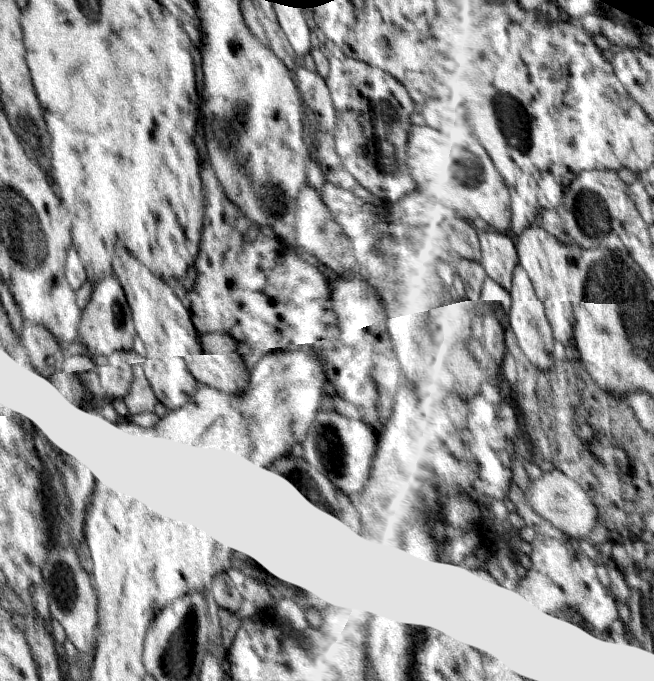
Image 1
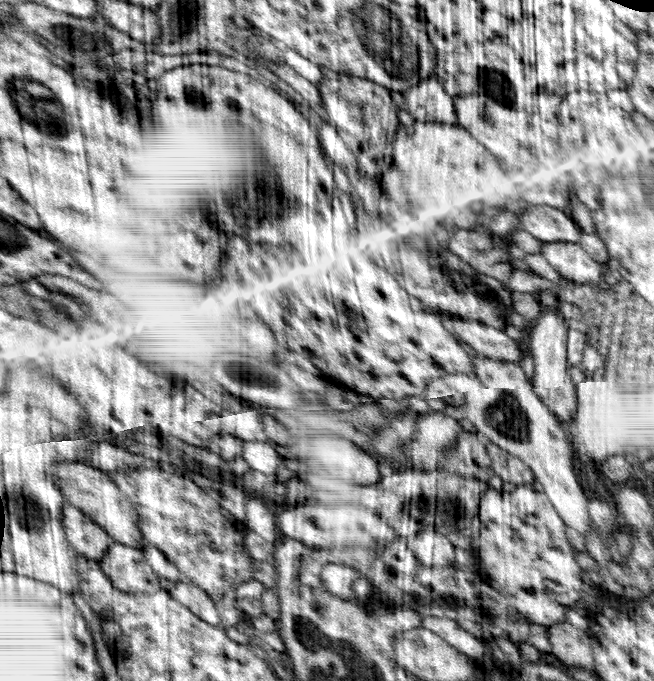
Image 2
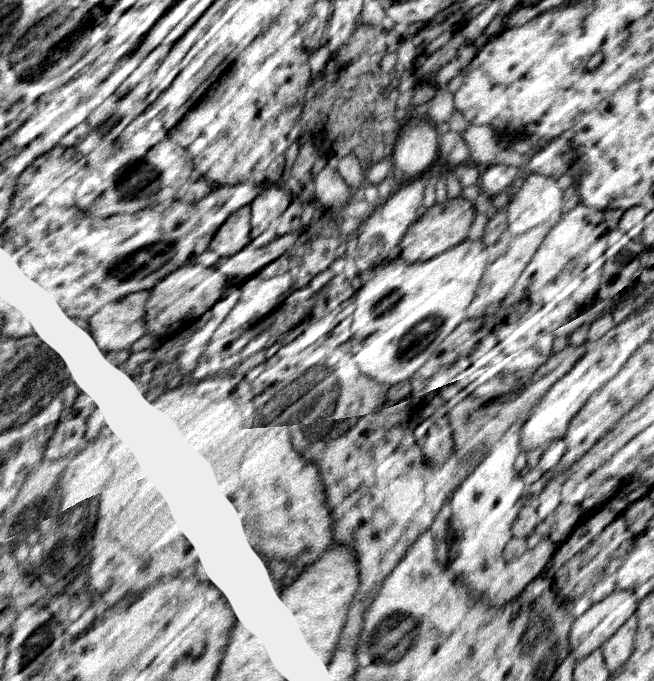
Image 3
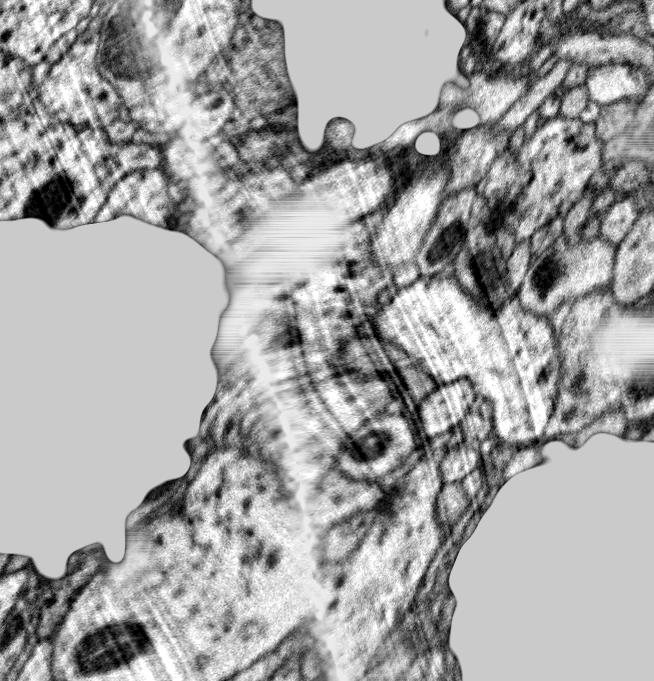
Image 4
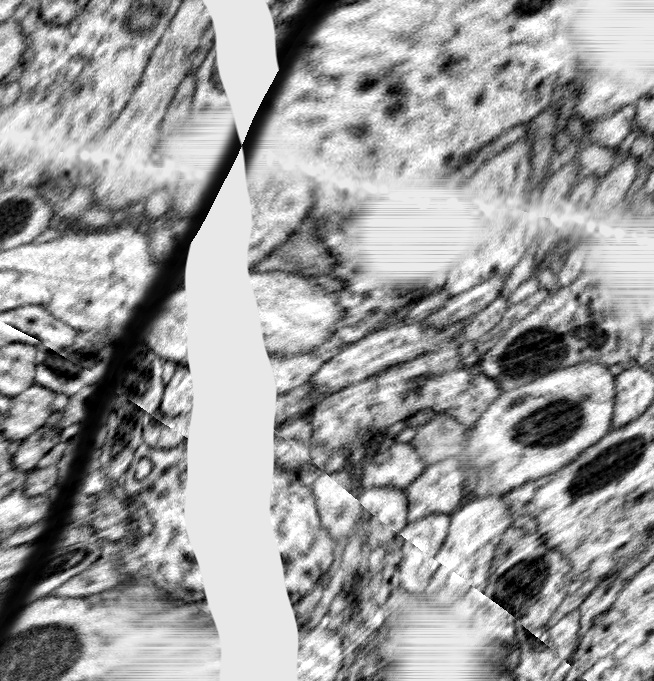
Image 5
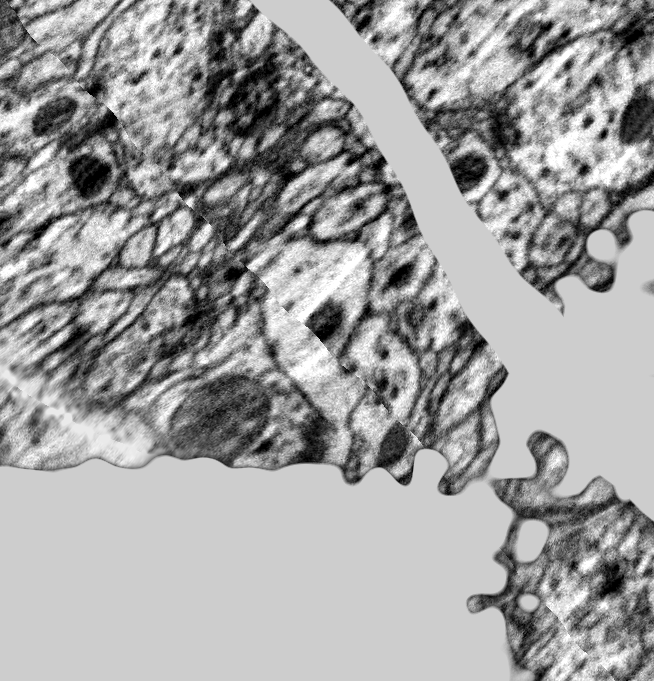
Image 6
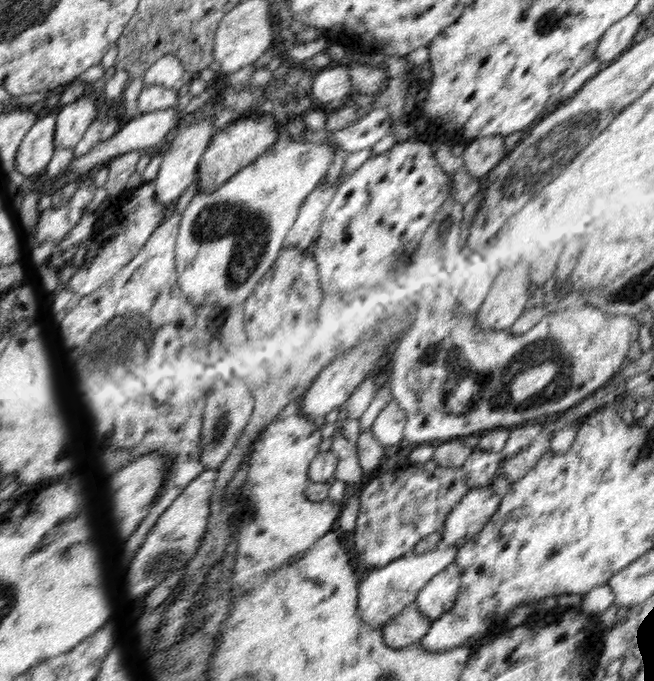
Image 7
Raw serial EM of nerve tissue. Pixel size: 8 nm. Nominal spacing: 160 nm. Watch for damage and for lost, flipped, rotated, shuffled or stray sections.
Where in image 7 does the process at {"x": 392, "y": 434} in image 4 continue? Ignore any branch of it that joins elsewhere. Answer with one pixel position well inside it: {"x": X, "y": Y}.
{"x": 229, "y": 409}

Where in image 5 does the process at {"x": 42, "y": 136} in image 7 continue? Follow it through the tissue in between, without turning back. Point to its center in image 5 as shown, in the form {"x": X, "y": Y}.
{"x": 440, "y": 489}

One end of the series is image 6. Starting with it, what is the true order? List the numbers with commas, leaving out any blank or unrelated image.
6, 3, 7, 2, 4, 1, 5

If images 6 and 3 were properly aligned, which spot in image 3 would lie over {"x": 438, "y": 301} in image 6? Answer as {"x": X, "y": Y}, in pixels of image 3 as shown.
{"x": 543, "y": 295}

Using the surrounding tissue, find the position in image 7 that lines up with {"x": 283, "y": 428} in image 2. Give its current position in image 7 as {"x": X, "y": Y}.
{"x": 281, "y": 455}

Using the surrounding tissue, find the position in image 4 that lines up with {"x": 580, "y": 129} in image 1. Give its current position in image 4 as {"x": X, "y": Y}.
{"x": 16, "y": 141}

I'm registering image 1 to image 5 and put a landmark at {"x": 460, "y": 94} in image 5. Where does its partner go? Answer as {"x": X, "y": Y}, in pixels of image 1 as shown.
{"x": 155, "y": 115}

